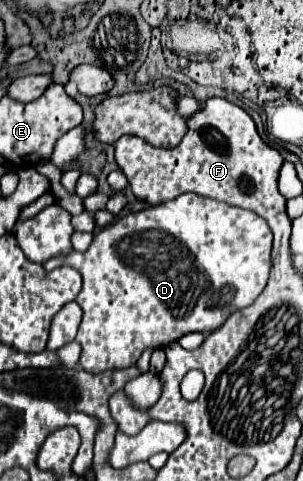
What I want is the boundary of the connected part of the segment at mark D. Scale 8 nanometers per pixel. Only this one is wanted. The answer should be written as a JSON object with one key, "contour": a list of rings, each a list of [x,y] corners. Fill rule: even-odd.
{"contour":[[[184,193],[168,203],[130,213],[98,231],[86,251],[68,253],[66,261],[48,261],[80,269],[84,285],[76,303],[84,311],[76,341],[82,345],[80,367],[90,373],[136,365],[146,347],[166,347],[186,333],[210,333],[234,311],[248,307],[266,287],[270,273],[272,231],[252,211]]]}

